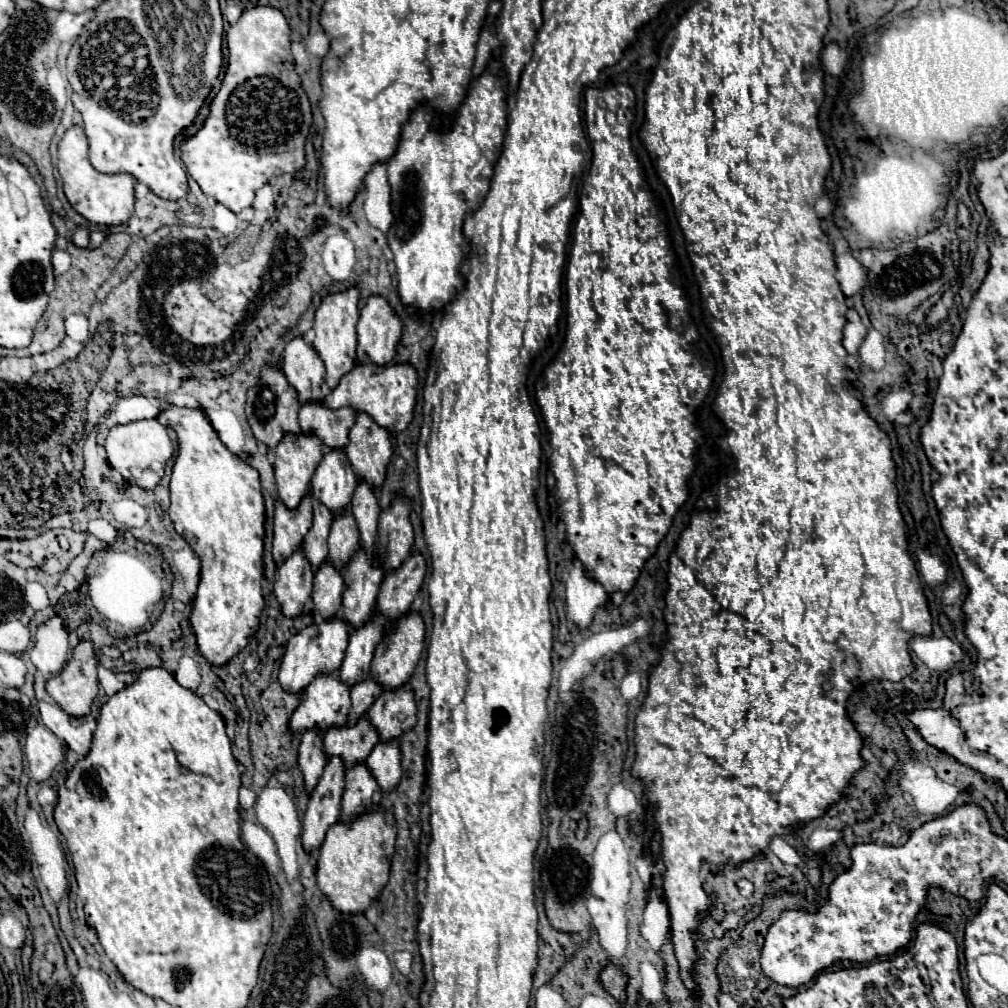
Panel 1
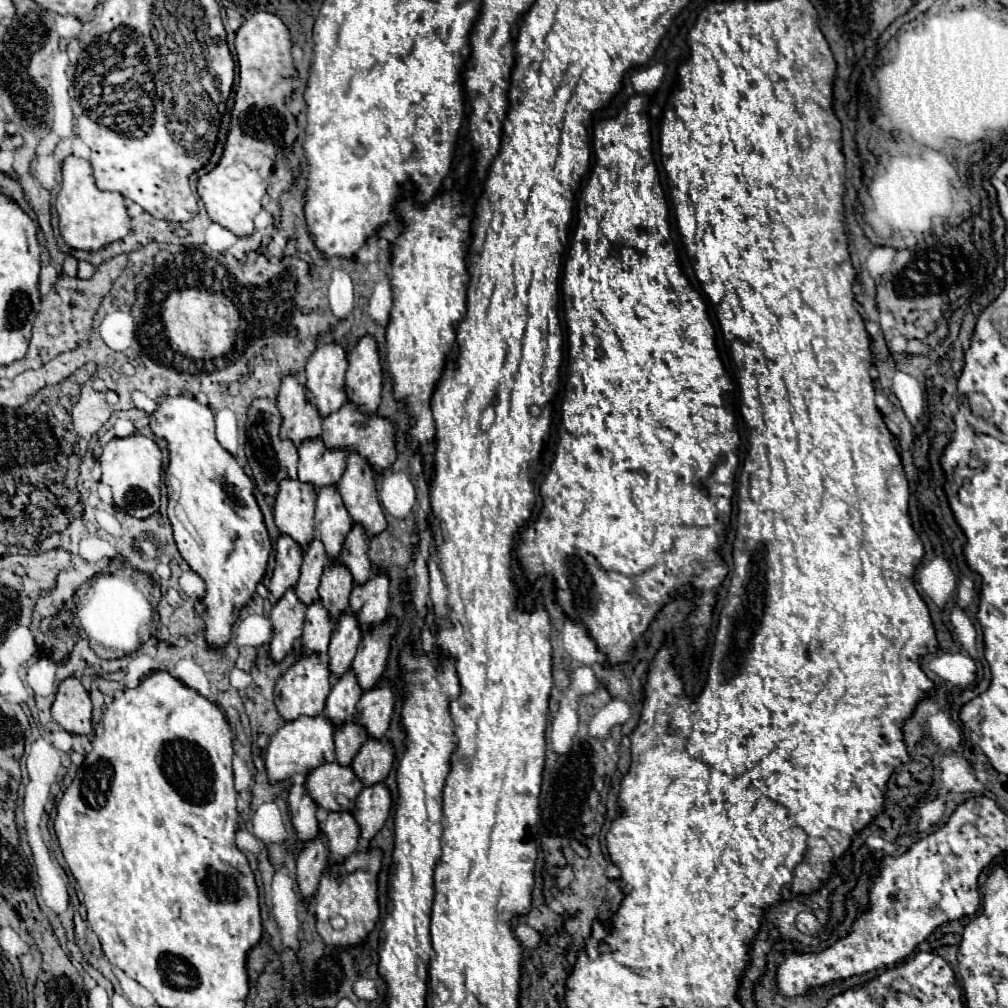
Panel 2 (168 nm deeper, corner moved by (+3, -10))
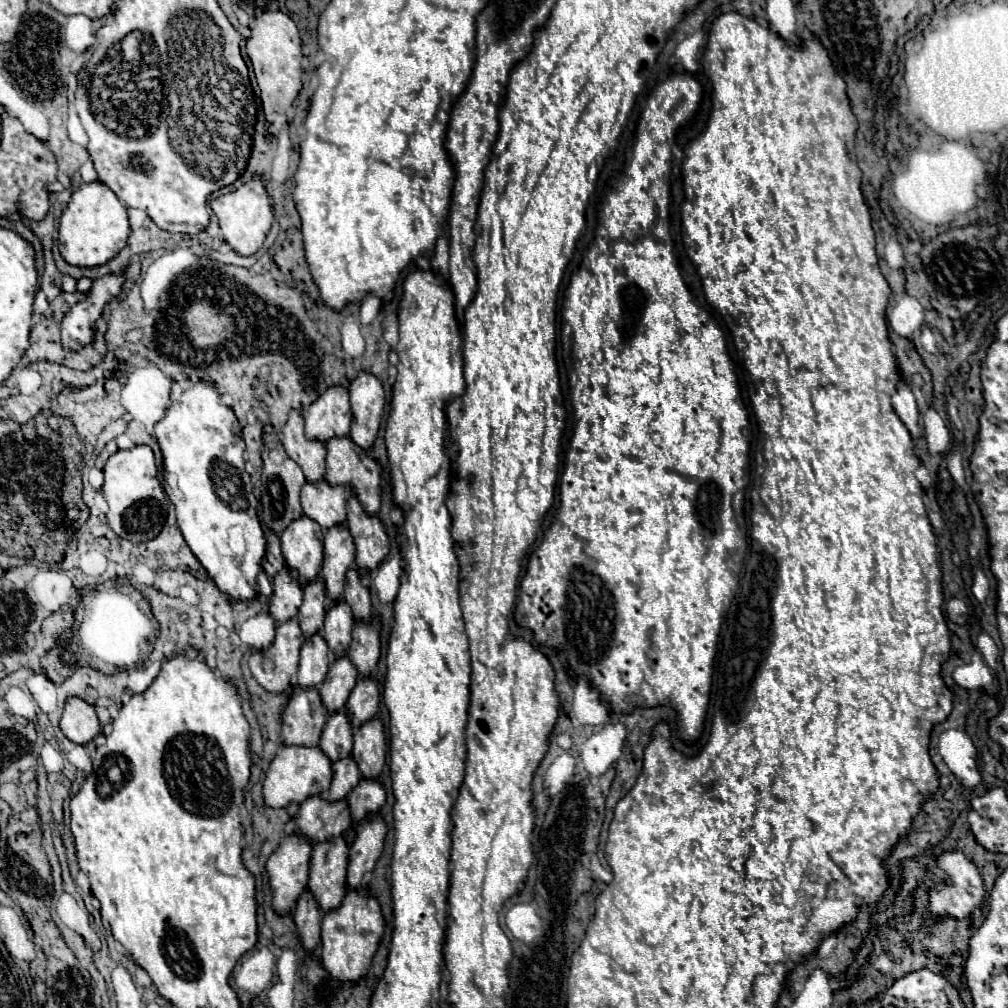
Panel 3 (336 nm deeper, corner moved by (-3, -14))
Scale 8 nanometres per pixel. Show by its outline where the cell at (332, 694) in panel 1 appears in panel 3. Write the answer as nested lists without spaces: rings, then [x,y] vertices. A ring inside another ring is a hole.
[[[281,746],[277,756],[273,758],[267,778],[263,782],[263,800],[269,808],[287,808],[291,802],[301,804],[311,796],[321,796],[329,790],[333,770],[331,760],[321,752],[319,746],[305,748],[305,746]]]

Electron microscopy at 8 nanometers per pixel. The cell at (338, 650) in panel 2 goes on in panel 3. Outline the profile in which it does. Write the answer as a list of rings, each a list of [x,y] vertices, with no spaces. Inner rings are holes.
[[[347,656],[335,660],[329,666],[327,678],[317,688],[327,714],[335,714],[345,708],[345,702],[351,690],[355,688],[355,684],[357,684],[357,672],[351,660],[347,660]]]

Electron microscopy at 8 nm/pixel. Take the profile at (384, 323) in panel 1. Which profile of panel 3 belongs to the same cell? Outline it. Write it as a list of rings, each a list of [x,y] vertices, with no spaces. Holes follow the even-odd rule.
[[[361,372],[349,386],[349,400],[353,412],[351,440],[365,452],[371,450],[385,406],[385,392],[381,382],[367,372]]]

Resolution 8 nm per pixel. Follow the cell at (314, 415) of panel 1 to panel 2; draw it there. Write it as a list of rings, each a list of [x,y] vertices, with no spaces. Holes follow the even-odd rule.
[[[309,438],[299,444],[299,480],[311,482],[315,488],[325,484],[337,484],[347,464],[347,452],[343,448],[327,448],[321,438]]]

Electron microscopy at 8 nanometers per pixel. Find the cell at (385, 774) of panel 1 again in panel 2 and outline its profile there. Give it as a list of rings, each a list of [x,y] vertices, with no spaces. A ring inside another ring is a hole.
[[[377,782],[369,788],[363,788],[363,792],[357,798],[355,804],[355,818],[361,826],[361,836],[365,840],[371,840],[385,824],[391,810],[391,792],[387,784]]]

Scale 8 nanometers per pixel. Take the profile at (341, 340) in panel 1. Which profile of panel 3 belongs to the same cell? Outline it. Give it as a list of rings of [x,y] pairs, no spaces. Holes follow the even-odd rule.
[[[329,388],[311,408],[303,410],[307,440],[327,442],[331,438],[349,436],[351,408],[345,388]]]

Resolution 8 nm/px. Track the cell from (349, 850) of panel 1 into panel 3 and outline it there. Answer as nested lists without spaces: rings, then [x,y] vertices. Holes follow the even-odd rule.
[[[351,892],[349,898],[351,900],[345,900],[337,910],[331,910],[323,916],[321,962],[333,980],[355,984],[367,974],[371,958],[383,936],[385,924],[379,910],[379,902],[375,898],[369,898],[367,892]]]

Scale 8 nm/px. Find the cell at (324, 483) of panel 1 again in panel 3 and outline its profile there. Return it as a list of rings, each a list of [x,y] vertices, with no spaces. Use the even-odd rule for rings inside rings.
[[[335,526],[325,532],[325,558],[323,558],[323,580],[325,592],[331,602],[343,598],[345,574],[355,566],[355,546],[347,526]]]

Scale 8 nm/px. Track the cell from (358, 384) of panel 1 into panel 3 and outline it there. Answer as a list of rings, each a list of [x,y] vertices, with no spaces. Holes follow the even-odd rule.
[[[335,438],[329,440],[325,444],[327,448],[327,474],[325,474],[325,482],[329,486],[347,486],[351,490],[351,494],[359,500],[359,504],[363,506],[365,514],[369,516],[377,516],[379,514],[379,504],[381,504],[381,468],[377,464],[377,460],[373,460],[371,456],[367,456],[351,438]]]

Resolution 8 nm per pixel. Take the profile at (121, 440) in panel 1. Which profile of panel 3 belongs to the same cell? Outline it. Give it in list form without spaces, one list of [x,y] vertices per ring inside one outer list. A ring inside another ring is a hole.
[[[149,446],[119,450],[107,460],[103,474],[105,474],[103,496],[109,506],[109,512],[107,512],[109,528],[117,536],[131,540],[135,544],[153,540],[165,526],[167,508],[169,508],[169,498],[159,480],[159,470],[155,464],[153,450]]]

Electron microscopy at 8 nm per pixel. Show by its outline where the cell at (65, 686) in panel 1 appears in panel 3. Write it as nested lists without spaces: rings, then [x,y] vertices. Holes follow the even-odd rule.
[[[69,698],[65,702],[59,728],[75,744],[87,744],[101,732],[95,708],[81,698]]]

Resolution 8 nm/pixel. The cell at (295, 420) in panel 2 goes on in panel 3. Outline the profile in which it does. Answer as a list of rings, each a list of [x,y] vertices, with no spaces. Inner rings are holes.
[[[291,412],[283,428],[283,448],[291,460],[299,464],[309,484],[323,480],[325,476],[325,446],[321,442],[311,442],[303,434],[301,412]]]

